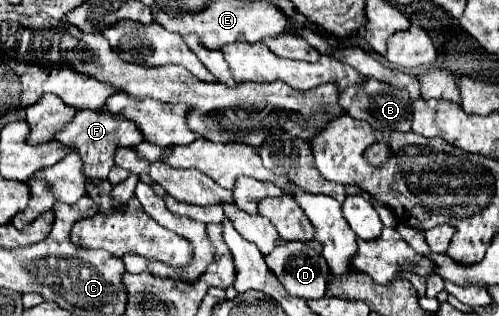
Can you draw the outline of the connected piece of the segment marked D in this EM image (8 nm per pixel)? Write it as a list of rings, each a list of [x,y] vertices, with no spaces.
[[[301,243],[275,247],[269,255],[265,255],[265,263],[295,297],[321,299],[327,291],[329,267],[325,259],[315,255],[315,251],[307,251]]]

